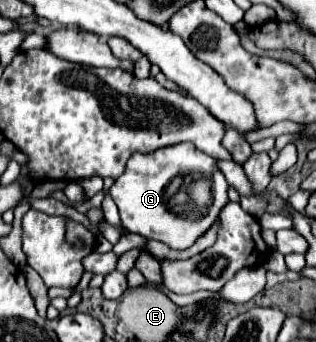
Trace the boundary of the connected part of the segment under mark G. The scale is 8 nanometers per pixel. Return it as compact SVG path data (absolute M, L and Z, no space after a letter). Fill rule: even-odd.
M185 143L169 149L157 149L147 155L135 153L127 161L123 175L111 187L111 197L119 207L121 225L129 233L161 241L171 249L187 249L219 219L221 209L229 203L227 187L229 185L217 169L215 159ZM197 179L209 179L211 197L207 201L195 201L189 197L189 187Z

